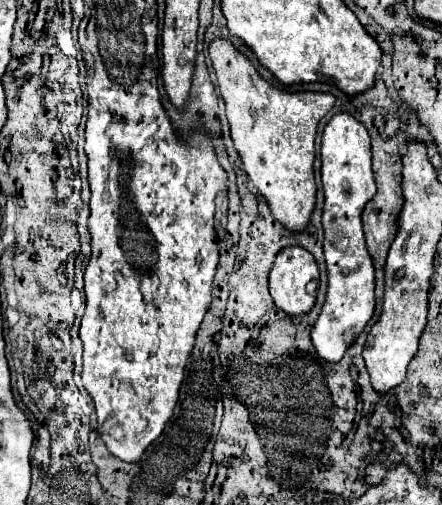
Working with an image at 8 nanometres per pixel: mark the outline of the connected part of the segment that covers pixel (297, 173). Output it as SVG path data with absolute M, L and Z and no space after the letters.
M229 38L209 44L233 144L241 156L243 170L261 196L267 198L273 216L289 230L301 232L315 208L315 144L309 144L309 92L283 92L273 88Z

